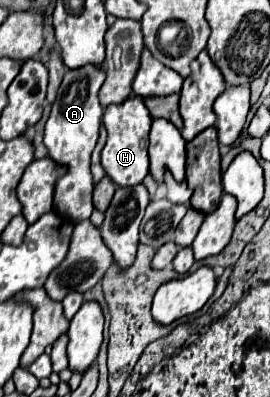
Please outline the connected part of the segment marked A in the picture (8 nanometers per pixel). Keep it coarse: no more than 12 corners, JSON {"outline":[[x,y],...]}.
{"outline":[[67,70],[45,124],[49,156],[67,164],[55,210],[93,212],[91,152],[105,70]]}

